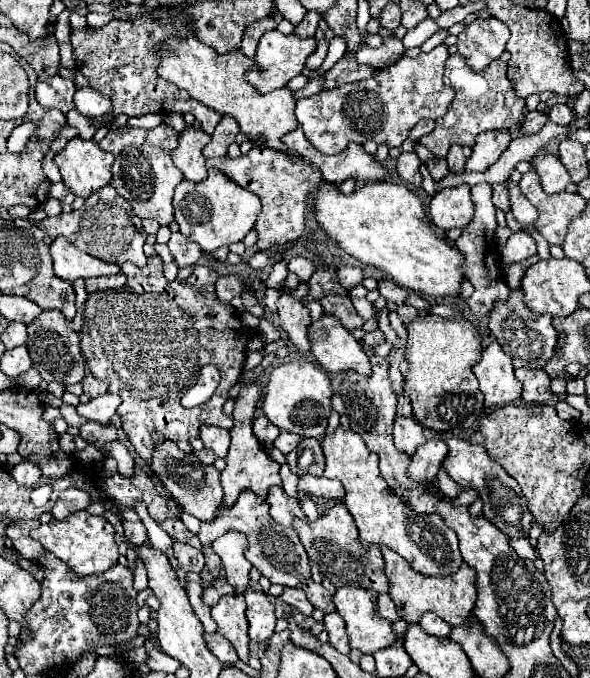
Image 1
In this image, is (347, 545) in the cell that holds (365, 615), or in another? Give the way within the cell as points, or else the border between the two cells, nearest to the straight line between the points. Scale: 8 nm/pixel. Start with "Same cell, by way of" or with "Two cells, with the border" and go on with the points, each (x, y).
Two cells, with the border (337, 588), (343, 586), (350, 586), (369, 589), (378, 593)

